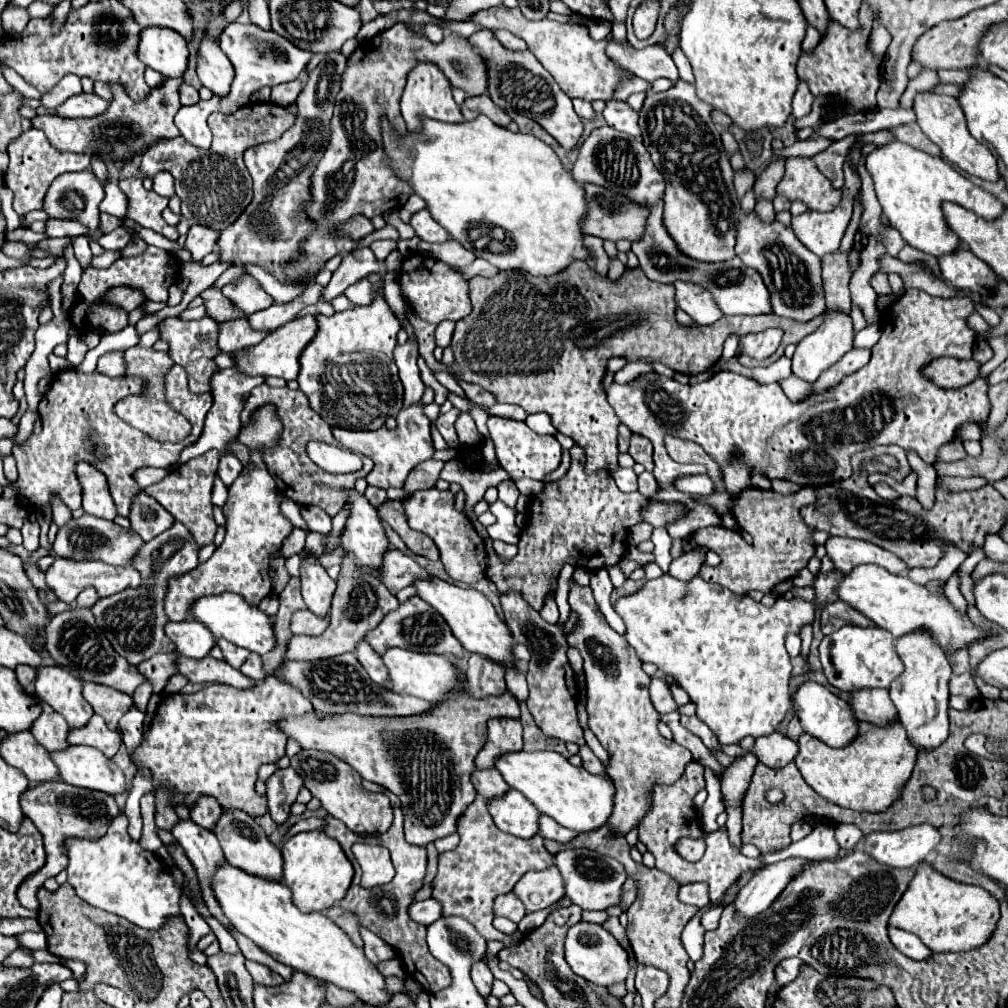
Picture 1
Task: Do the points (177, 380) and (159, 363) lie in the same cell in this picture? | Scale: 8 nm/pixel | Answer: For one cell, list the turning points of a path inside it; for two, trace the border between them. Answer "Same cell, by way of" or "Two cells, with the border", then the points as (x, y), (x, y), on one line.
Two cells, with the border (188, 434), (190, 434), (193, 425), (190, 424), (190, 421), (183, 414), (174, 410), (166, 401), (165, 379), (167, 378), (167, 373), (175, 365)

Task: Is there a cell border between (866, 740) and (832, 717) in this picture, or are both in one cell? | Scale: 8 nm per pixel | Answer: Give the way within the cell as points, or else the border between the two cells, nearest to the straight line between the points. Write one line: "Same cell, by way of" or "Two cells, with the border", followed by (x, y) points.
Two cells, with the border (805, 733), (818, 738), (818, 740), (832, 748), (845, 748), (858, 735), (859, 722)

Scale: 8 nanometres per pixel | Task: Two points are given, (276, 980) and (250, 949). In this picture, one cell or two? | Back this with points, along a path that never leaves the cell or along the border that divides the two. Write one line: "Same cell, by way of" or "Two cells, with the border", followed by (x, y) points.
Two cells, with the border (246, 960), (264, 964), (270, 970), (283, 976), (285, 981)

